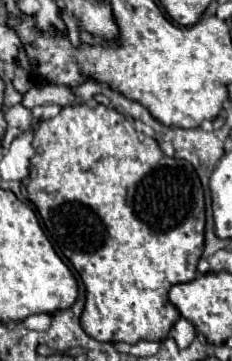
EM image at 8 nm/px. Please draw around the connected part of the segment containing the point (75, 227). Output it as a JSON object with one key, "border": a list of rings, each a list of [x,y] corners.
{"border":[[[78,104],[78,106],[64,106],[54,118],[40,122],[40,126],[34,130],[34,156],[30,160],[30,174],[28,178],[22,182],[22,190],[26,190],[26,198],[36,206],[46,232],[50,236],[50,240],[54,242],[54,246],[72,262],[72,266],[76,268],[76,272],[80,274],[82,284],[86,286],[86,304],[84,304],[84,312],[80,316],[80,326],[82,330],[92,336],[94,340],[100,342],[126,342],[126,344],[138,344],[140,340],[152,340],[152,342],[162,342],[168,338],[170,328],[178,322],[180,312],[170,304],[168,300],[168,290],[174,284],[182,284],[182,282],[190,282],[196,278],[196,264],[202,256],[202,248],[204,248],[204,198],[202,198],[202,184],[200,178],[194,170],[194,166],[186,160],[176,160],[166,156],[158,142],[154,138],[140,138],[133,123],[136,120],[126,120],[120,112],[116,112],[110,106],[102,106],[102,104]]]}

